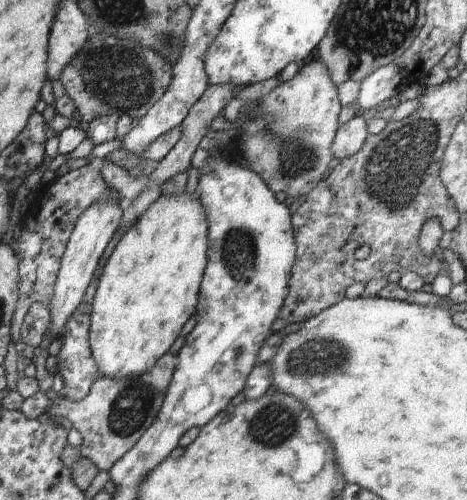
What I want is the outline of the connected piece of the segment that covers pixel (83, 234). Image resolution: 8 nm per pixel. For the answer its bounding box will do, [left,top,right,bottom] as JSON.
[48,199,124,340]

